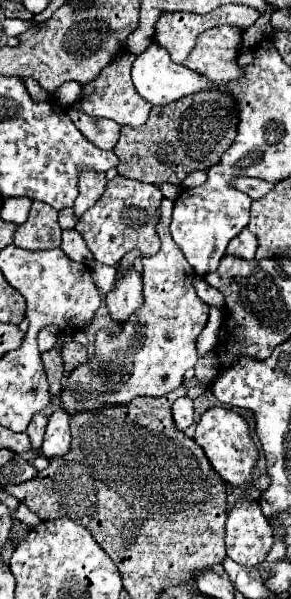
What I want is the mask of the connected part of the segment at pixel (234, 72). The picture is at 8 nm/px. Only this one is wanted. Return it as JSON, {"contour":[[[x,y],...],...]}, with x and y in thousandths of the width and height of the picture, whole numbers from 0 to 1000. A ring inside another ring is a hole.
{"contour":[[[787,42],[698,52],[663,78],[663,92],[649,92],[636,109],[711,125],[739,139],[828,129],[828,119],[808,109],[814,85],[828,78],[828,55],[835,52],[821,45]]]}

